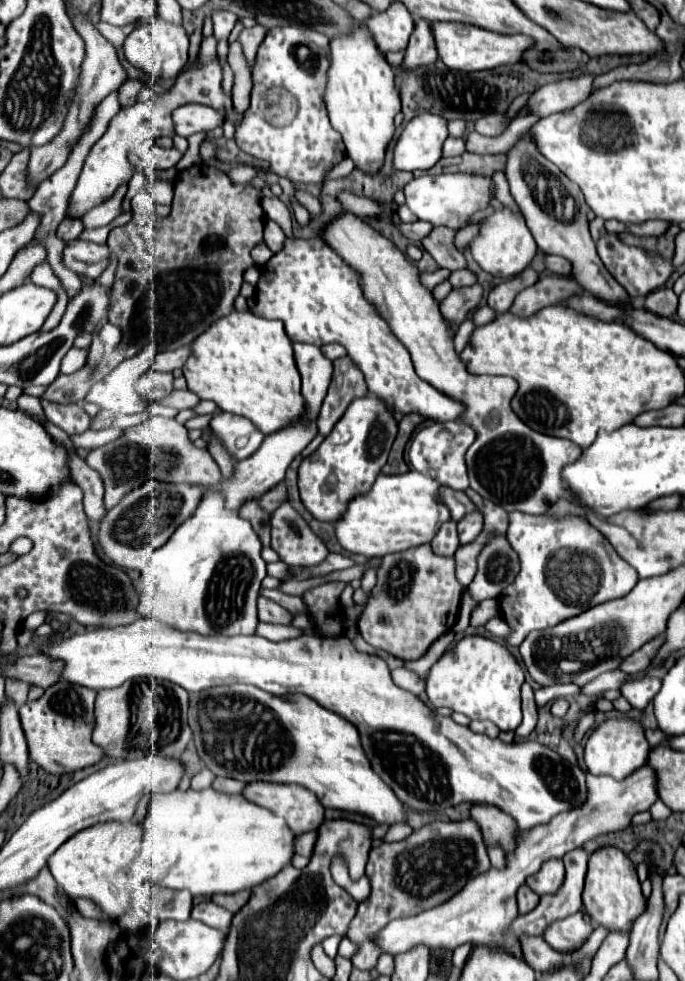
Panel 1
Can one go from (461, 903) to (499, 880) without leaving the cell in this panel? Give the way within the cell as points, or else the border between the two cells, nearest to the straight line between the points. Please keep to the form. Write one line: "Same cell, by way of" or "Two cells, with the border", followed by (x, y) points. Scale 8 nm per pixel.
Same cell, by way of (480, 894)

